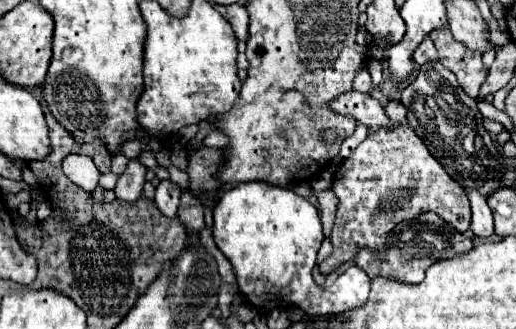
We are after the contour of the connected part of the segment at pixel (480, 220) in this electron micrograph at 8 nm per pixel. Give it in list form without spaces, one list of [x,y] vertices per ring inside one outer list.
[[[467,189],[467,195],[469,195],[469,201],[471,201],[471,211],[473,211],[471,231],[479,239],[493,237],[493,215],[491,215],[487,201],[477,191],[471,191],[471,189]]]

